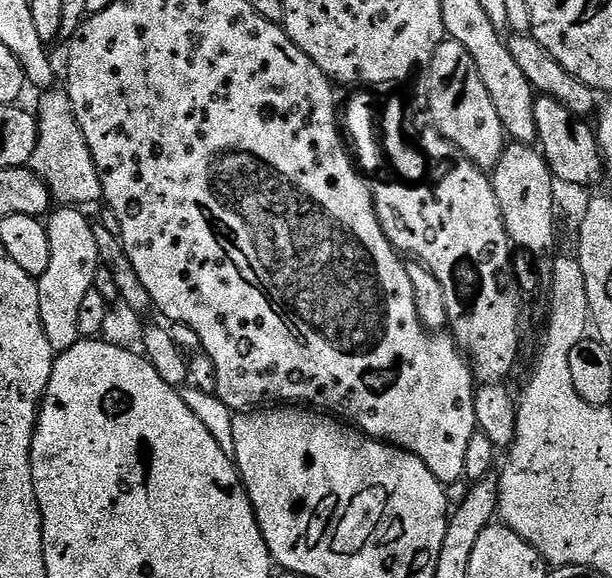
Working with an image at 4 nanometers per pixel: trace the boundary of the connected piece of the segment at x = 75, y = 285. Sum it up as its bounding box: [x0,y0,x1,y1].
[36,206,101,354]

